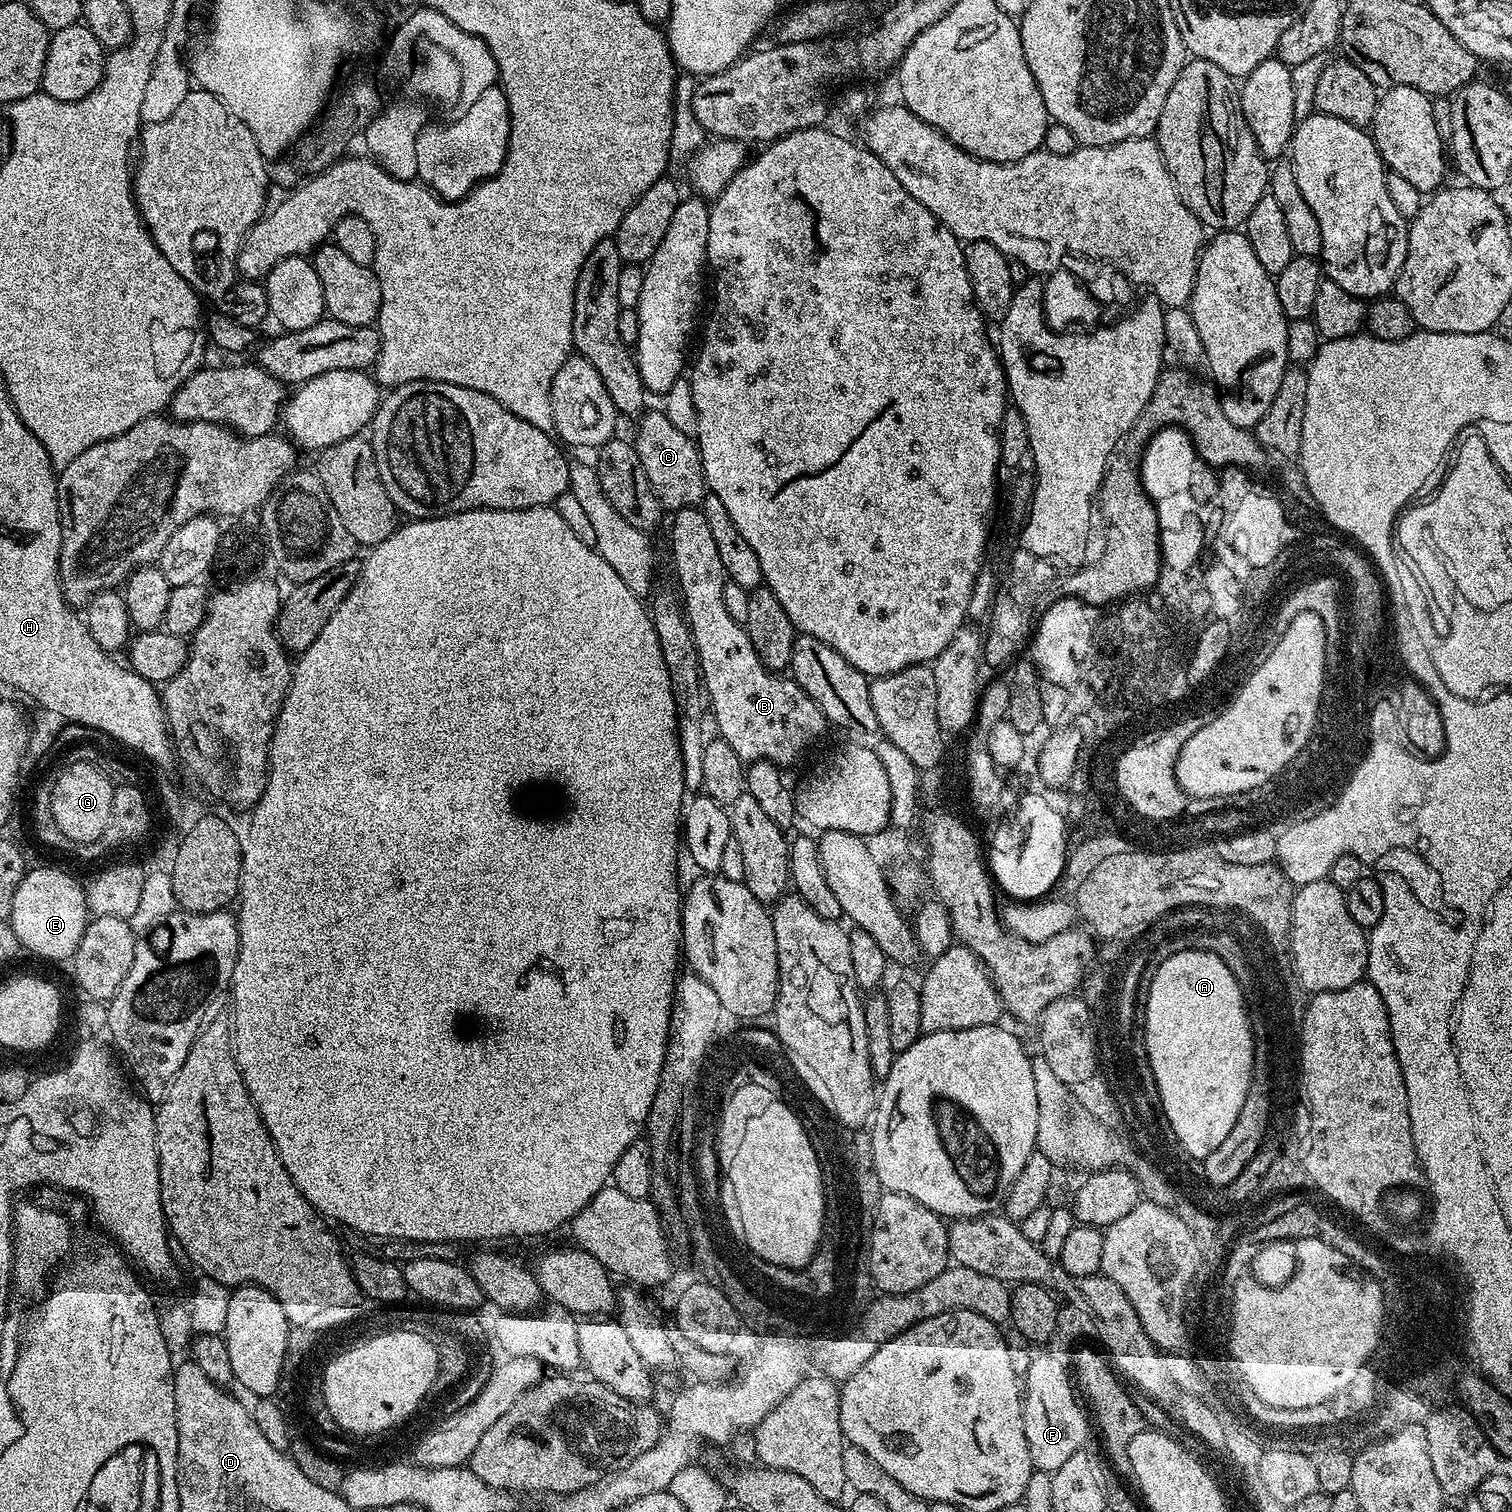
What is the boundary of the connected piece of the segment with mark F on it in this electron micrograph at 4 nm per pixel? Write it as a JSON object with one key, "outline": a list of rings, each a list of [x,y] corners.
{"outline":[[[1033,1355],[1032,1361],[1028,1363],[1026,1387],[1022,1392],[1024,1429],[1033,1469],[1054,1473],[1062,1466],[1062,1462],[1066,1462],[1066,1458],[1070,1458],[1070,1454],[1081,1451],[1087,1445],[1084,1443],[1088,1440],[1090,1420],[1082,1404],[1080,1409],[1075,1391],[1077,1389],[1069,1365],[1067,1368],[1056,1356]]]}

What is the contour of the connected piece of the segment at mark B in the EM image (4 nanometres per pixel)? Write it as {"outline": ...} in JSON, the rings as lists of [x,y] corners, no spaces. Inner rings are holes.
{"outline":[[[696,506],[678,509],[671,518],[672,564],[676,567],[676,580],[680,583],[678,595],[698,650],[700,674],[710,705],[711,719],[716,719],[716,728],[720,731],[717,732],[719,739],[730,742],[734,754],[738,754],[742,761],[768,760],[781,766],[792,764],[823,734],[824,727],[829,727],[830,722],[824,717],[824,711],[816,705],[814,698],[810,698],[806,690],[796,685],[795,680],[762,663],[750,642],[747,627],[730,618],[726,611],[726,602],[722,602],[726,579],[722,557],[718,555],[718,545],[710,535],[710,526],[706,523],[703,510]]]}

